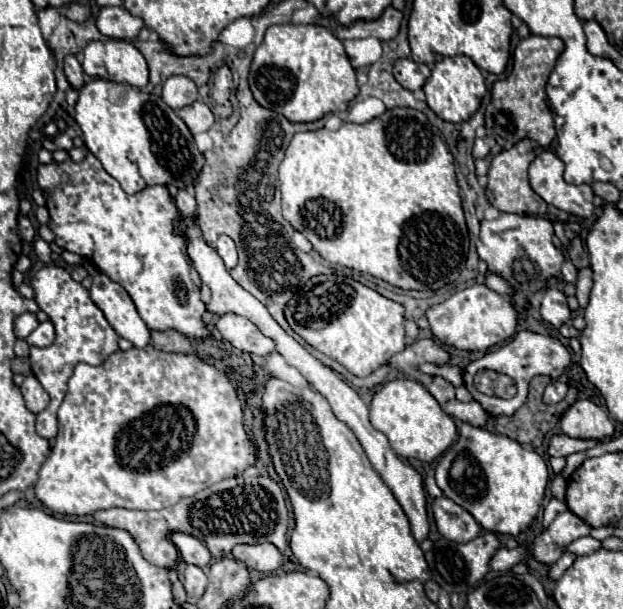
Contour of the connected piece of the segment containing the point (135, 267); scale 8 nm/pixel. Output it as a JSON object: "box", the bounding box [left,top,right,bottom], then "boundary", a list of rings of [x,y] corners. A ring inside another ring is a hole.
{"box":[37,153,211,339],"boundary":[[[87,153],[87,157],[81,163],[67,159],[63,163],[51,161],[47,165],[39,165],[37,183],[47,199],[47,225],[55,233],[55,243],[65,251],[93,261],[101,273],[105,273],[111,281],[119,283],[133,299],[141,319],[147,323],[149,329],[177,329],[185,337],[193,339],[205,339],[211,335],[201,321],[205,313],[205,303],[199,299],[201,279],[187,255],[189,241],[179,231],[181,213],[165,185],[145,187],[143,191],[129,195],[123,191],[119,181],[115,181],[103,169],[101,161],[93,153]]]}

